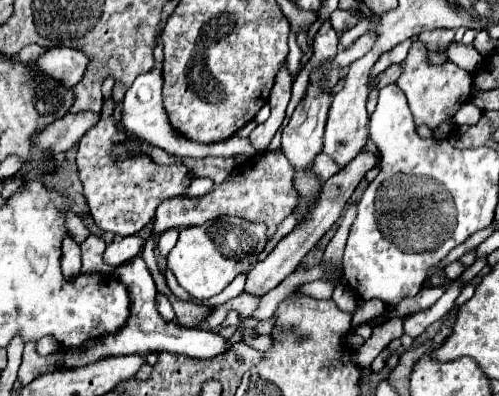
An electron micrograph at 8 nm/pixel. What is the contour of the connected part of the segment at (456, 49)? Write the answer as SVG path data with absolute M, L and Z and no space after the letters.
M452 43L448 47L448 59L468 73L472 73L482 63L482 55L474 47L468 47L464 43Z

